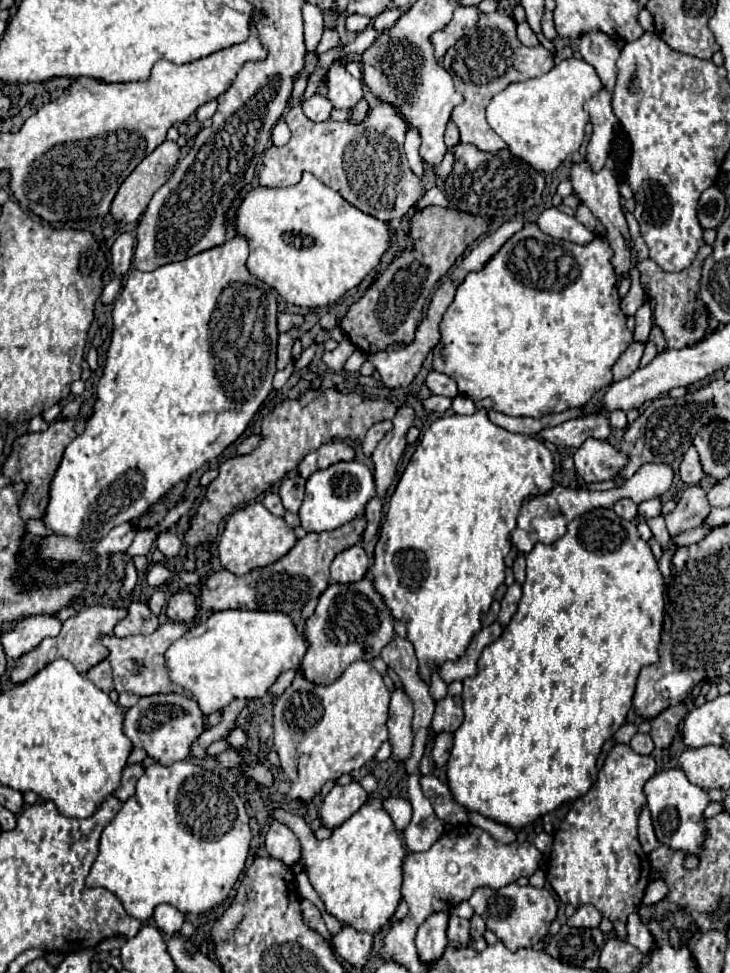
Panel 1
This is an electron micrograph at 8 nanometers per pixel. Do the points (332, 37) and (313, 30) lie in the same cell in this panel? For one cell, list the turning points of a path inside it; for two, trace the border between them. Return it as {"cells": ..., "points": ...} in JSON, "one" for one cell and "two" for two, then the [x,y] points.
{"cells":"two","points":[[316,53],[317,46],[319,45],[321,38],[323,37],[325,28]]}

